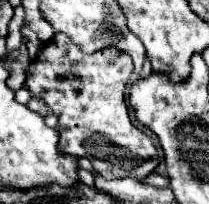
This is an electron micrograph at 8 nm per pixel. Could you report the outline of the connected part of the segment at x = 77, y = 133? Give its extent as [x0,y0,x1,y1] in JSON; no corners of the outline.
[26,33,158,179]

